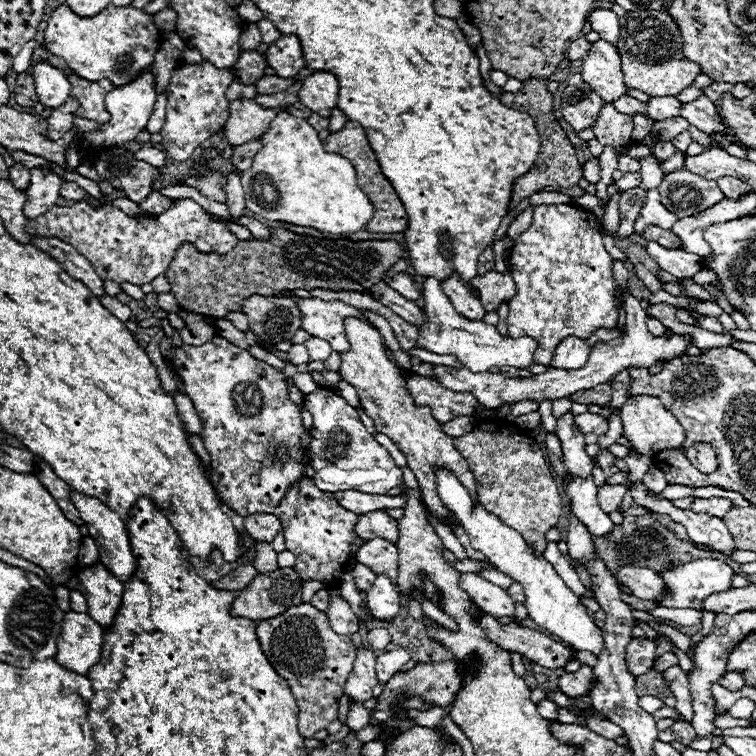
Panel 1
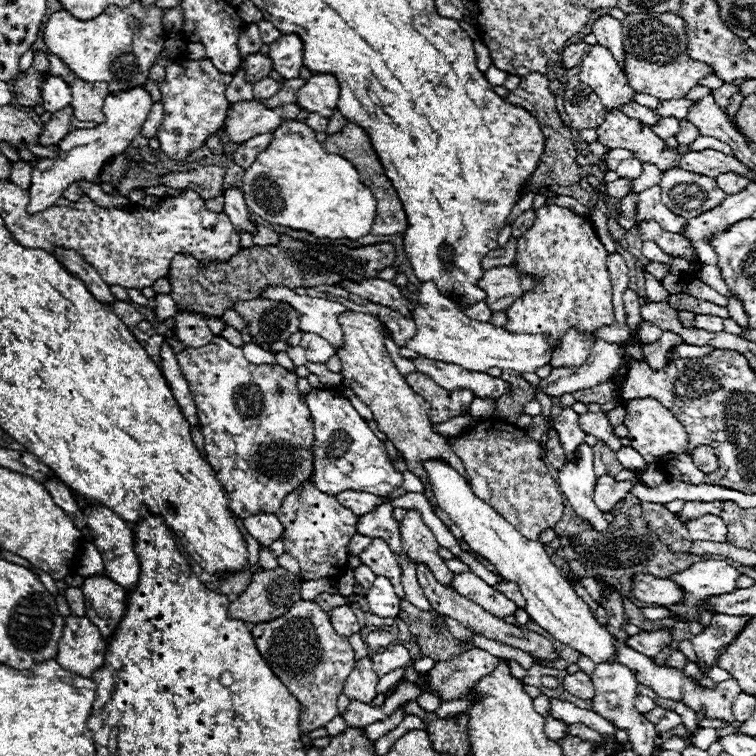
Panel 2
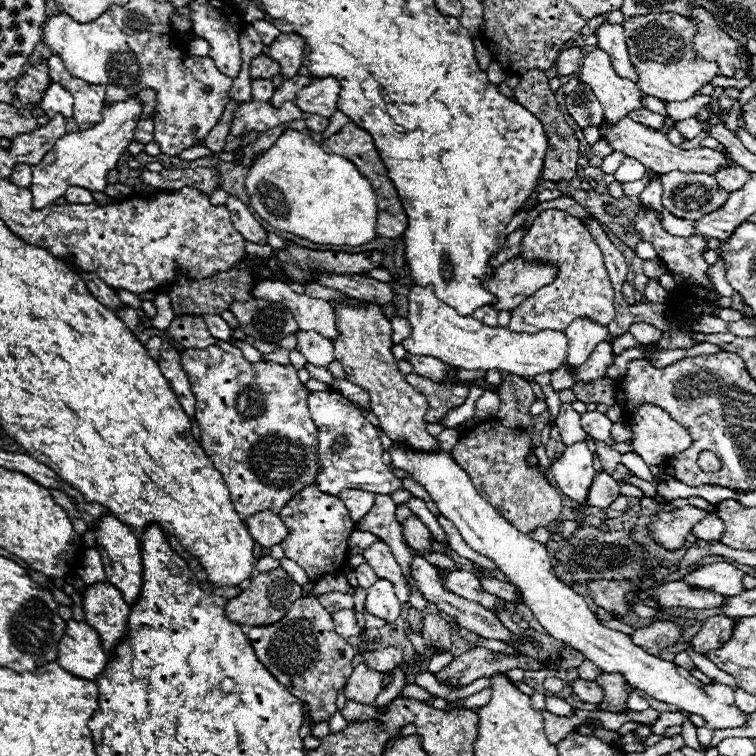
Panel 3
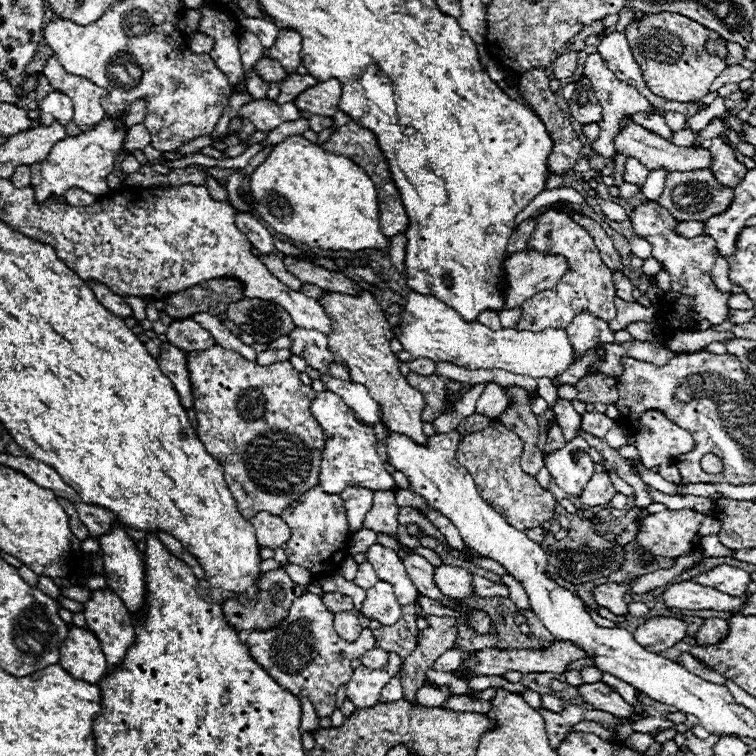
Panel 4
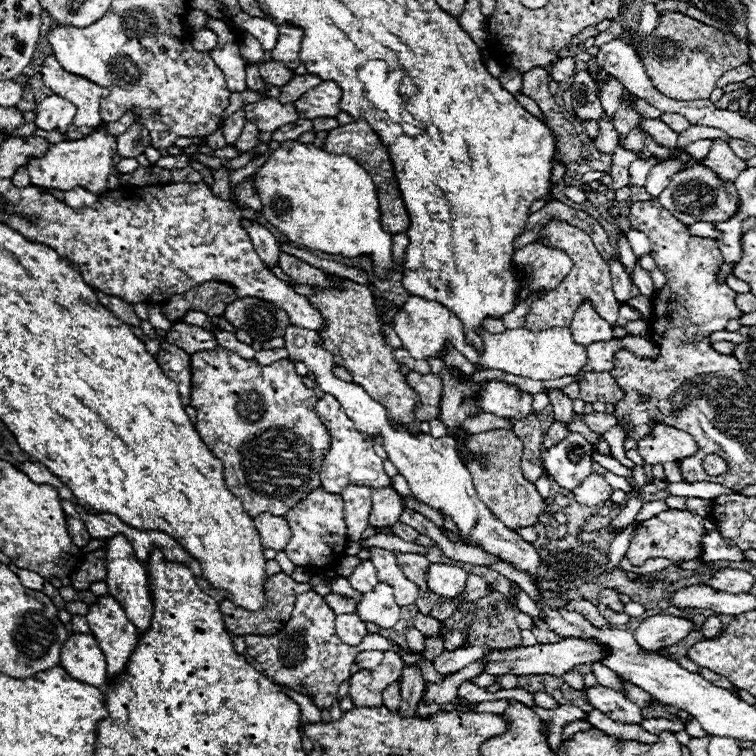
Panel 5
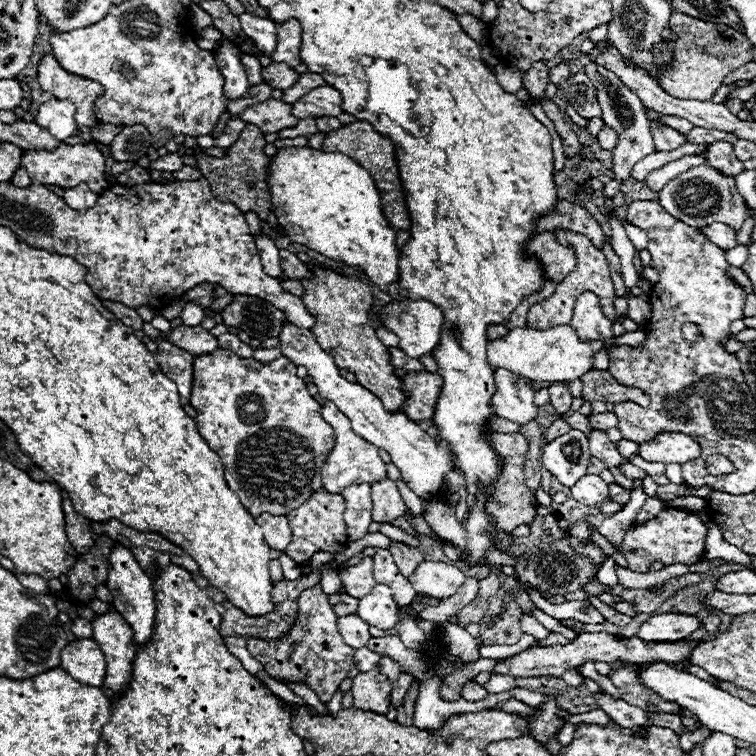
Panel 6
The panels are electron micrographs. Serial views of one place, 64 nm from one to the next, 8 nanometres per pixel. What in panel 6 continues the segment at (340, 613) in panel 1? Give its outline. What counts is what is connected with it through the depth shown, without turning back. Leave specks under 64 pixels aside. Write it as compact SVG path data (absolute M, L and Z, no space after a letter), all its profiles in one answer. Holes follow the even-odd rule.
M356 614L340 616L338 618L338 632L346 640L346 644L350 644L352 648L362 648L370 640L368 624Z

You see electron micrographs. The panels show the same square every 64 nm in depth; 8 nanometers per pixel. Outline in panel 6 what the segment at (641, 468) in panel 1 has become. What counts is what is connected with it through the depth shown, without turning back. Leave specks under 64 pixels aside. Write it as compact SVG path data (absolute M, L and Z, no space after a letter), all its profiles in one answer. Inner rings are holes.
M586 474L570 490L572 490L572 498L586 506L598 506L610 498L608 484L596 474Z

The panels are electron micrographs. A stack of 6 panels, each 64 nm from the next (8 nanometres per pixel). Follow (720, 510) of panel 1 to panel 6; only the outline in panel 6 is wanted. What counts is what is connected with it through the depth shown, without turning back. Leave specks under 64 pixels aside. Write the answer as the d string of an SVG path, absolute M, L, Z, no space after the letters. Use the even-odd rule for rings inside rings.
M666 508L656 518L644 522L644 524L634 524L626 532L626 536L620 544L620 550L626 556L628 568L632 572L648 572L648 566L654 560L662 560L666 564L700 562L704 556L704 540L706 540L706 526L696 514L686 512L686 510Z

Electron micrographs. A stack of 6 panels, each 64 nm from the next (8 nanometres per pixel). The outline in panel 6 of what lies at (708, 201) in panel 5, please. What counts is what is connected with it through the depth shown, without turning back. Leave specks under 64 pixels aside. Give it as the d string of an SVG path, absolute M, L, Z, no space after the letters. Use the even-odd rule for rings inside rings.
M706 164L690 168L682 174L678 174L674 180L670 180L658 194L658 202L666 212L682 220L684 224L690 226L700 226L700 224L712 224L712 222L722 222L728 224L734 230L740 230L742 222L750 216L748 206L744 204L744 198L736 190L736 182L732 176L722 176L716 168L710 168Z

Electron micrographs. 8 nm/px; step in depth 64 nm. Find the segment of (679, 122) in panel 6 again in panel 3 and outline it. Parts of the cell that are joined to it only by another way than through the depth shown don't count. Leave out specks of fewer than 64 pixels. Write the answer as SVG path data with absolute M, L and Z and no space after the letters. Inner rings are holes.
M645 96L642 99L642 104L643 104L644 108L646 108L652 112L661 114L664 117L669 117L667 112L666 112L666 109L665 109L664 101L662 101L658 98L654 98L652 96Z

